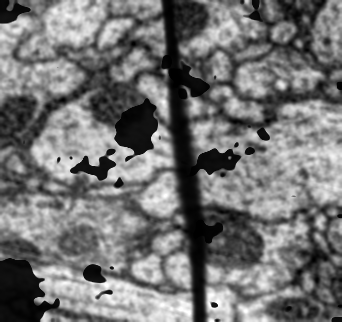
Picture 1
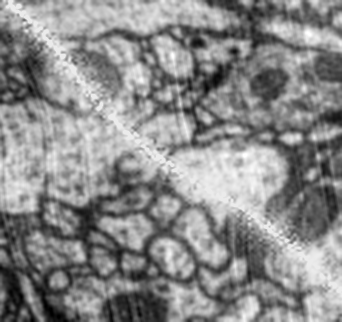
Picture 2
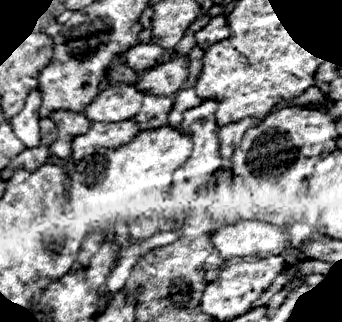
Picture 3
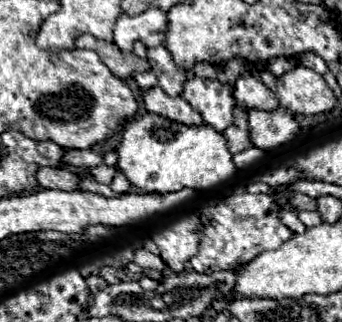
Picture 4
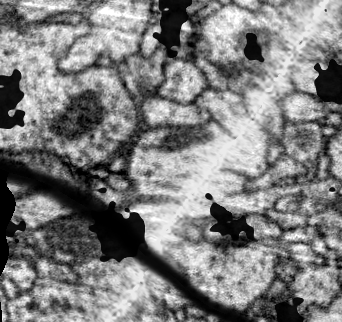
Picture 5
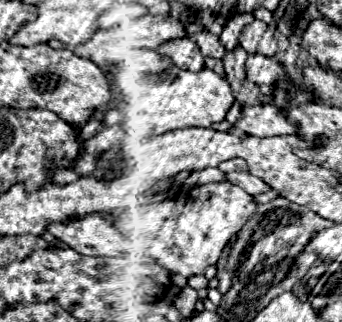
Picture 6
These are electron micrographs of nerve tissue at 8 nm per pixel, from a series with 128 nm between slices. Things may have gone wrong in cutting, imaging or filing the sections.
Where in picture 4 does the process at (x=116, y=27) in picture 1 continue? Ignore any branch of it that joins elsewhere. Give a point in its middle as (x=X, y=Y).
(x=148, y=30)

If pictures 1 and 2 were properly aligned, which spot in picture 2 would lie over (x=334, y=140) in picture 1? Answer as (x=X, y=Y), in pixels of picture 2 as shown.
(x=6, y=177)

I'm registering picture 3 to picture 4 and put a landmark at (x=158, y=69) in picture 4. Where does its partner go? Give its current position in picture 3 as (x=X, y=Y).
(x=67, y=117)

